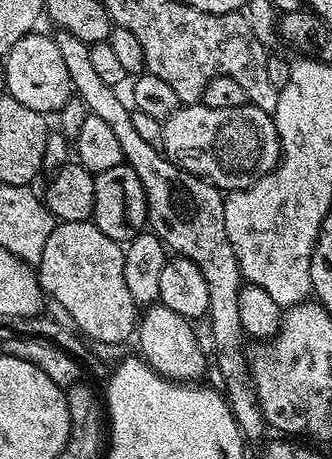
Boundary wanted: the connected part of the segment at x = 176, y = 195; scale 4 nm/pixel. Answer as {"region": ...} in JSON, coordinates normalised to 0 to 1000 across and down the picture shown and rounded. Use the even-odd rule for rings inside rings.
{"region":[[[166,65],[157,83],[169,89],[169,107],[181,107],[181,118],[193,122],[193,144],[205,150],[220,205],[253,220],[268,248],[304,255],[337,279],[337,290],[349,290],[349,307],[361,307],[370,349],[398,368],[410,368],[410,386],[422,386],[440,423],[449,501],[527,558],[572,564],[614,595],[614,612],[627,612],[633,721],[645,728],[657,808],[669,815],[672,839],[681,841],[675,861],[693,880],[693,898],[705,902],[705,915],[744,959],[798,959],[798,948],[807,946],[801,911],[777,880],[771,847],[753,819],[741,758],[747,732],[723,699],[723,638],[735,610],[711,569],[711,551],[699,542],[699,525],[687,525],[687,499],[675,499],[681,436],[672,418],[623,390],[542,368],[479,322],[446,316],[419,296],[419,285],[398,272],[395,235],[383,218],[370,209],[367,218],[346,192],[313,185],[313,174],[289,161],[271,122],[271,96],[241,89],[241,81],[217,81],[217,72],[202,68]]]}

